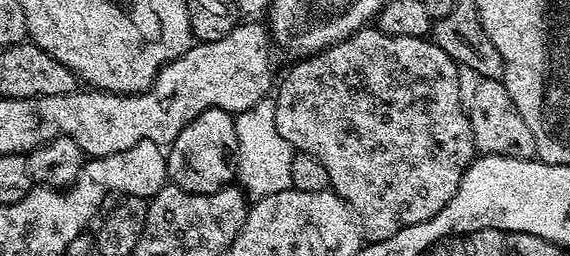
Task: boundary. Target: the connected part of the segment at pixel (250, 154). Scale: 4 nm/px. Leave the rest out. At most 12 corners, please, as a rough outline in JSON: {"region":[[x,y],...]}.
{"region":[[274,97],[234,117],[236,181],[247,198],[292,186],[295,150]]}

